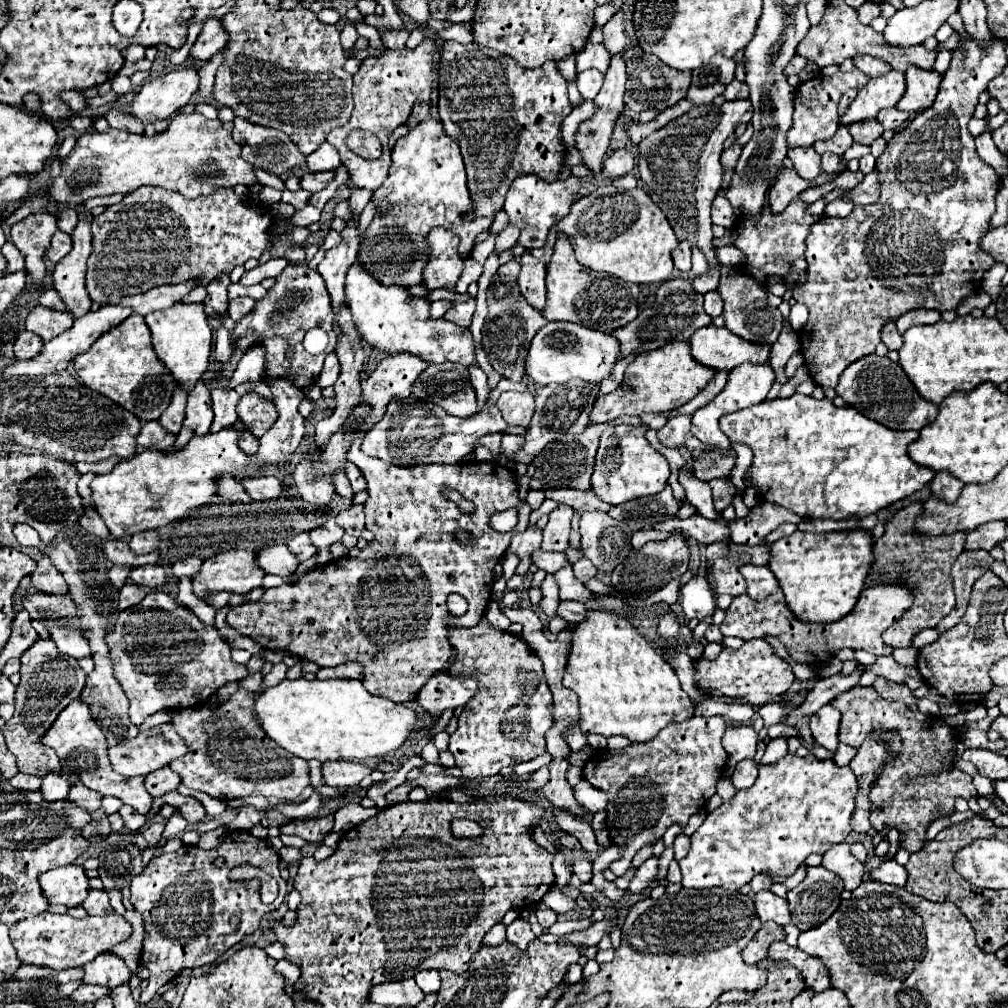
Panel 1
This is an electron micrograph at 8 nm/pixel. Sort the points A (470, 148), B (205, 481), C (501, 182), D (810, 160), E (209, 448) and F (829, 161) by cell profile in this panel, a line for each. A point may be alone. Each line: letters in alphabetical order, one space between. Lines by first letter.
A C
B E
D
F

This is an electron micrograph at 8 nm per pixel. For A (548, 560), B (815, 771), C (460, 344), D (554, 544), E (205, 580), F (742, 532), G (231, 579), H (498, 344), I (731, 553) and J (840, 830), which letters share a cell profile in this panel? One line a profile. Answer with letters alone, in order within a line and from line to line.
A
B J
C
D
E G
F
H
I

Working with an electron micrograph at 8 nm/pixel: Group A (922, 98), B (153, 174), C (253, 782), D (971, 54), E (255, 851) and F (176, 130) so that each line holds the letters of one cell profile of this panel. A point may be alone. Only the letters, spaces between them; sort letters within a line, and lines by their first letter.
A
B F
C
D
E

